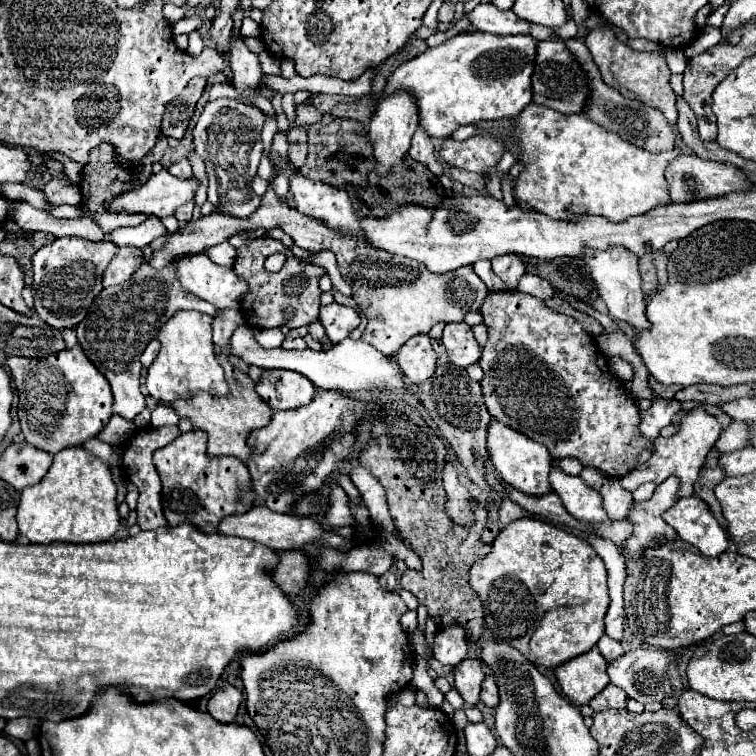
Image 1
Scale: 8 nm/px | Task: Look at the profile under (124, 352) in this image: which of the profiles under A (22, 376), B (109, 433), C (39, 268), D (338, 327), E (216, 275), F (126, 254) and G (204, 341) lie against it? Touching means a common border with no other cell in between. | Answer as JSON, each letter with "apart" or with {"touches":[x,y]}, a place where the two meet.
{"A":{"touches":[101,373]},"B":{"touches":[122,417]},"C":{"touches":[89,309]},"D":"apart","E":{"touches":[191,292]},"F":{"touches":[126,281]},"G":{"touches":[181,310]}}

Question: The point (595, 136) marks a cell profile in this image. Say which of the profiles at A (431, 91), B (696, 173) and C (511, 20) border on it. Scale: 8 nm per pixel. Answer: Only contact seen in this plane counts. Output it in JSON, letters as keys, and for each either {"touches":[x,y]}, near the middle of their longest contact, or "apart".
{"A":{"touches":[522,109]},"B":{"touches":[666,179]},"C":"apart"}

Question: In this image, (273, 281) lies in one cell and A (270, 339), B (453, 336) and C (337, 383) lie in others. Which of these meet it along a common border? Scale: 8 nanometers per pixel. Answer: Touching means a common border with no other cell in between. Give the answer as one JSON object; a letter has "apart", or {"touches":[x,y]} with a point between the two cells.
{"A":{"touches":[266,327]},"B":"apart","C":{"touches":[248,326]}}

